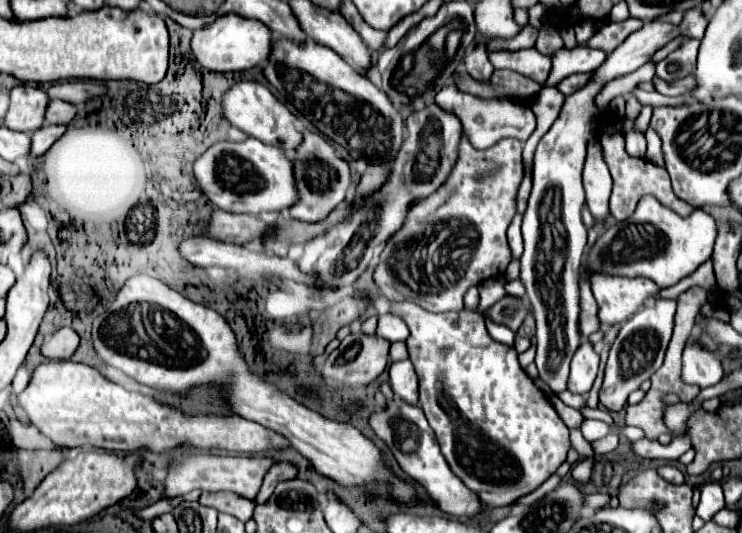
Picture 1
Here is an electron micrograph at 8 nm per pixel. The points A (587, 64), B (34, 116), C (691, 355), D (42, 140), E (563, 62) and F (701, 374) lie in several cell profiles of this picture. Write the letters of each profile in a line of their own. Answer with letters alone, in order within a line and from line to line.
A E
B
C F
D

